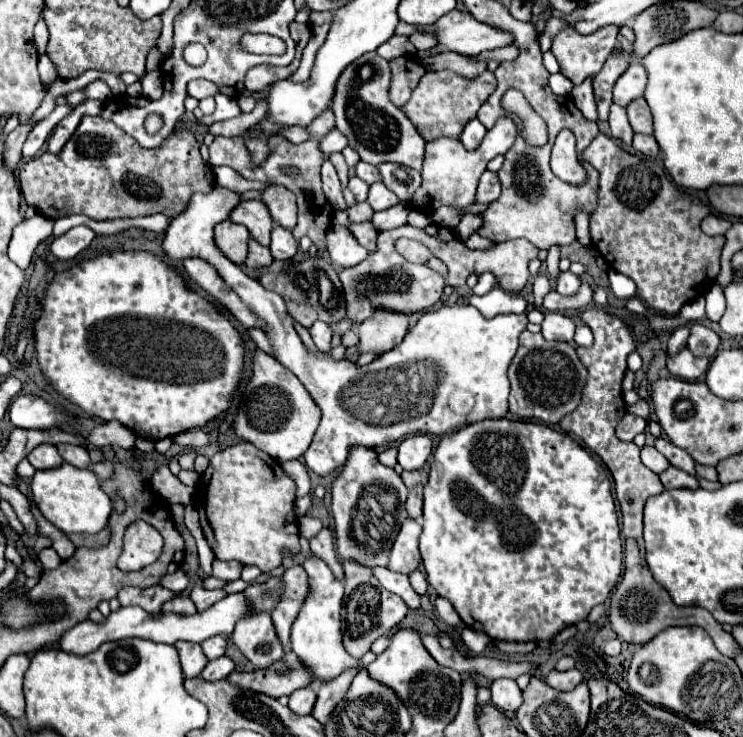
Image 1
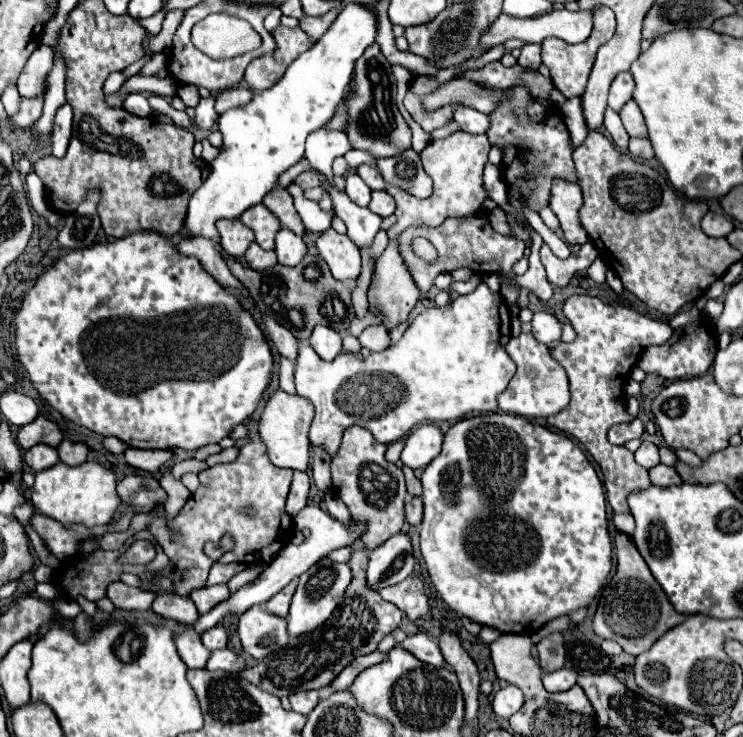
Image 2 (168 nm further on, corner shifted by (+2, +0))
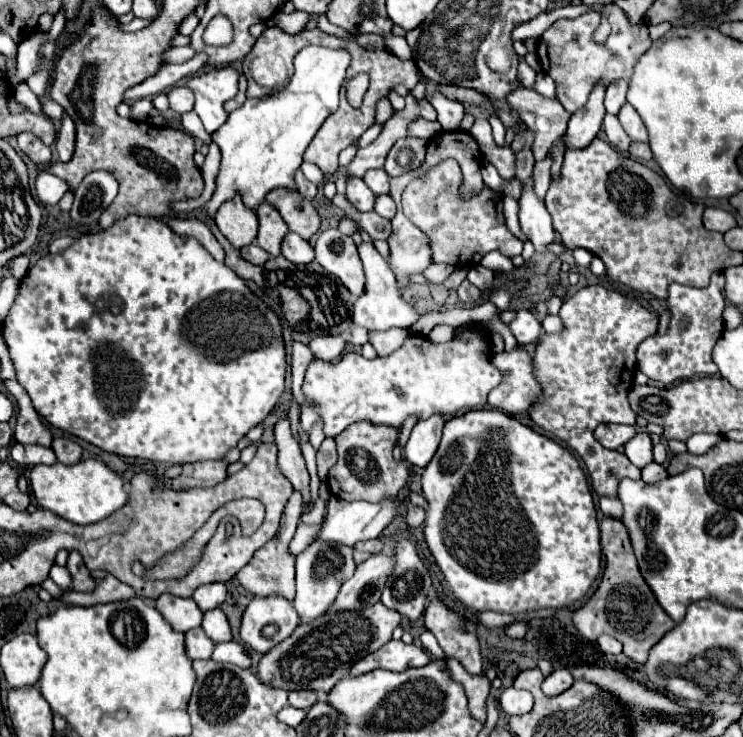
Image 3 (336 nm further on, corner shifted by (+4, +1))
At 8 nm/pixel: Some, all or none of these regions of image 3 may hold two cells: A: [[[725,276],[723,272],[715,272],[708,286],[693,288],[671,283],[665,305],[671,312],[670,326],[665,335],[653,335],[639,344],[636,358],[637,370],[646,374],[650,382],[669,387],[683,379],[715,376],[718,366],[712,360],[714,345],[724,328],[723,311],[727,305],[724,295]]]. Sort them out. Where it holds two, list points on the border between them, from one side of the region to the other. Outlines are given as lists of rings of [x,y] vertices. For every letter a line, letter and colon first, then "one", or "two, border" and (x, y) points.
A: one

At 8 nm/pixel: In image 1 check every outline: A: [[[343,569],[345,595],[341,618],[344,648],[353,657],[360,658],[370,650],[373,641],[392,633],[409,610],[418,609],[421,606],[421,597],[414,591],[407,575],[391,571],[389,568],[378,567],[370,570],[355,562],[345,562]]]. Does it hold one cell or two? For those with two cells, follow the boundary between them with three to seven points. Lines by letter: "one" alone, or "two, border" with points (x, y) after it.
A: two, border (373, 570), (372, 573), (375, 578), (387, 590), (397, 594), (409, 609)

